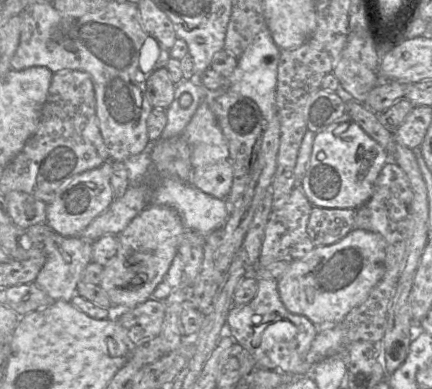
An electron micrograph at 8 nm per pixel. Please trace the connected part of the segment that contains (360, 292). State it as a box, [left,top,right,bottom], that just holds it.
[278,229,385,326]

